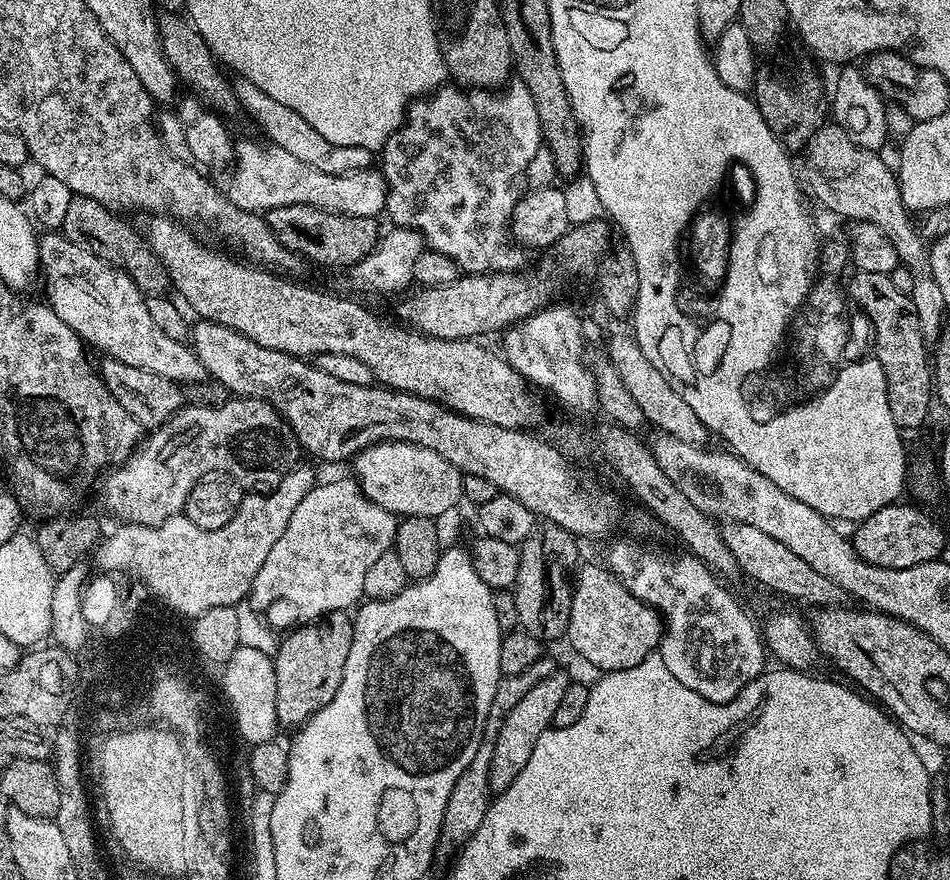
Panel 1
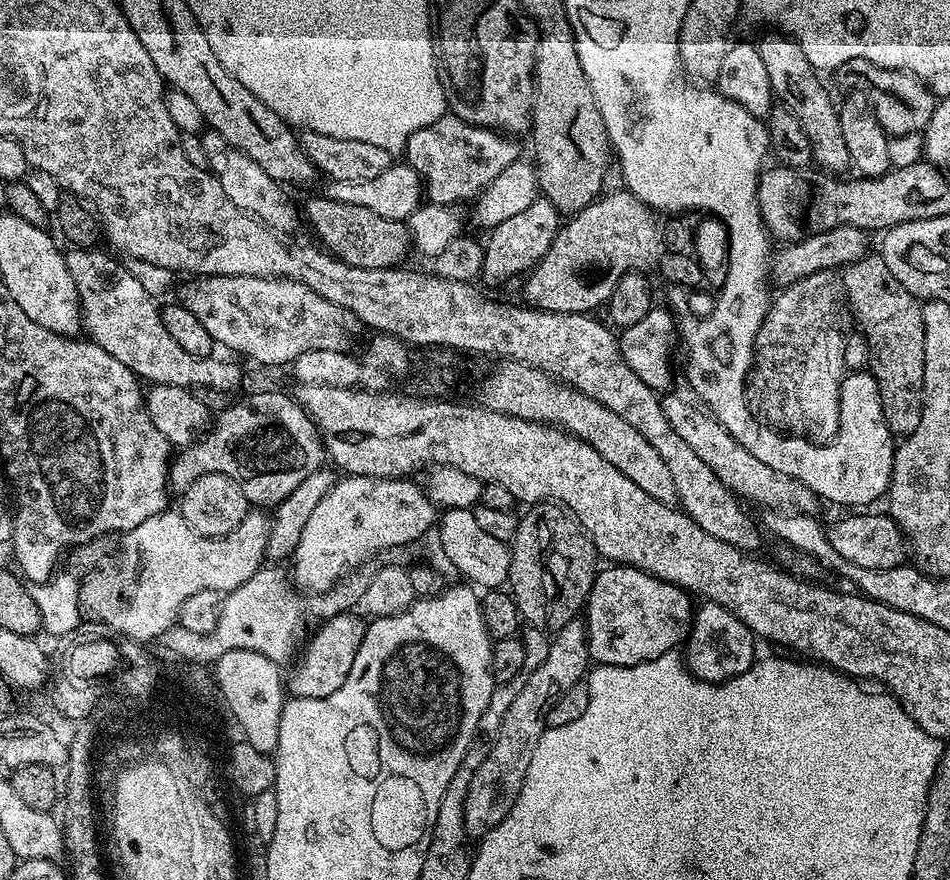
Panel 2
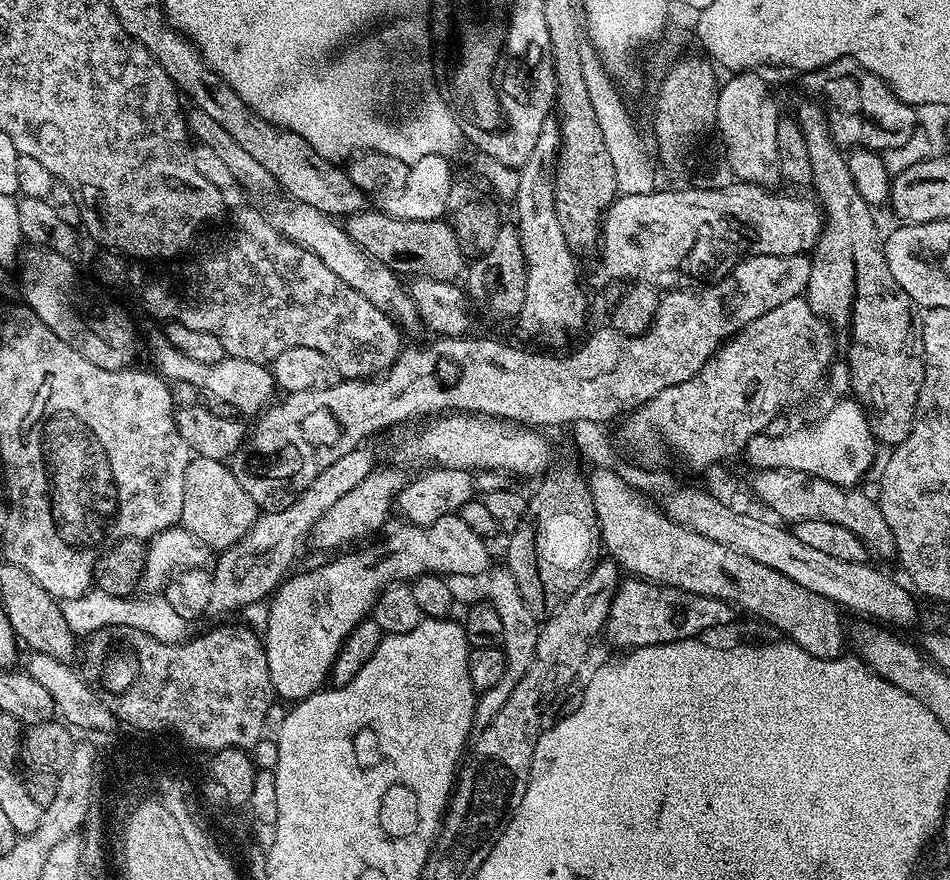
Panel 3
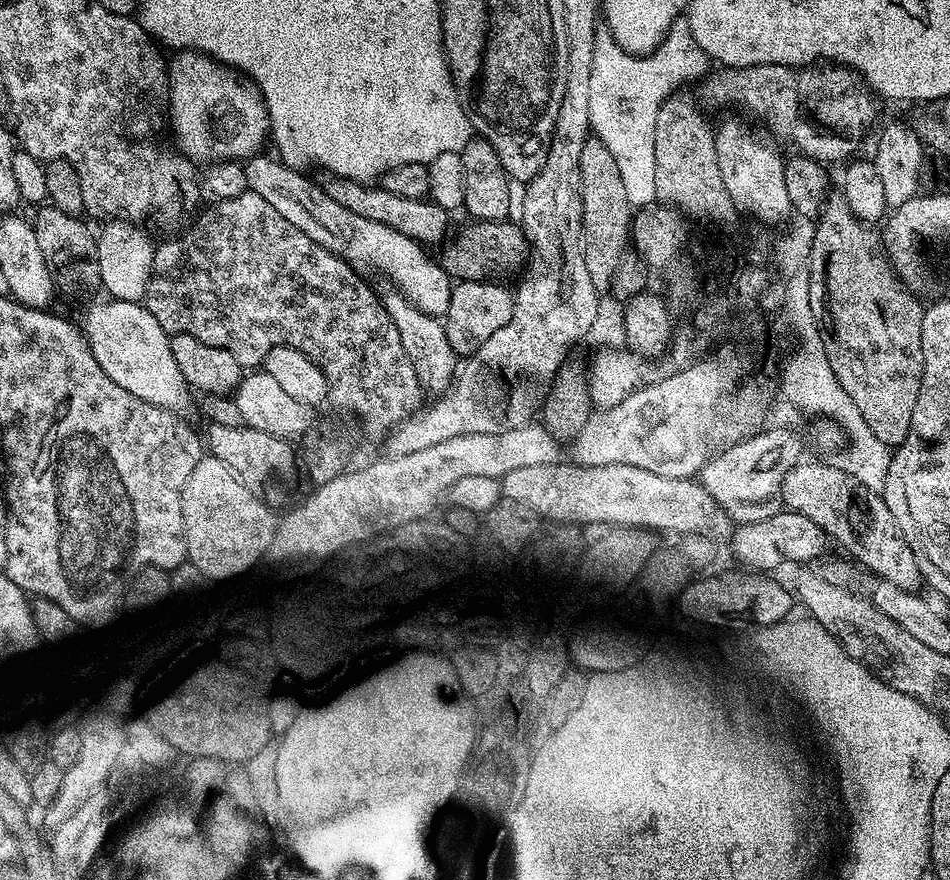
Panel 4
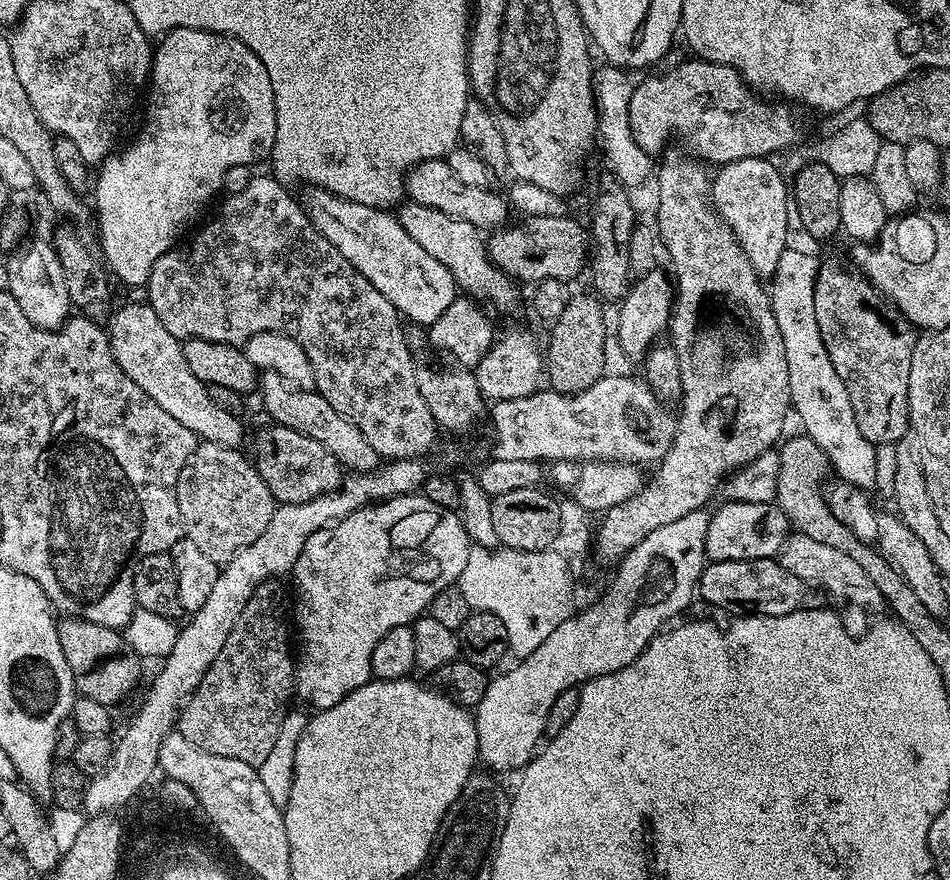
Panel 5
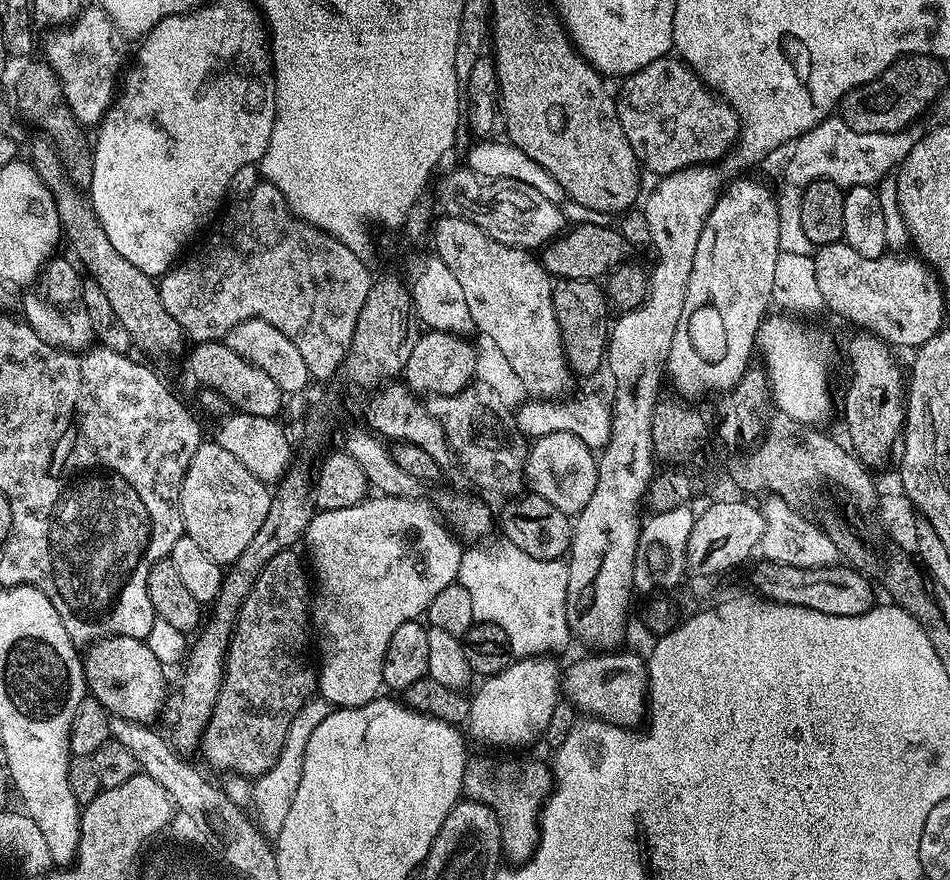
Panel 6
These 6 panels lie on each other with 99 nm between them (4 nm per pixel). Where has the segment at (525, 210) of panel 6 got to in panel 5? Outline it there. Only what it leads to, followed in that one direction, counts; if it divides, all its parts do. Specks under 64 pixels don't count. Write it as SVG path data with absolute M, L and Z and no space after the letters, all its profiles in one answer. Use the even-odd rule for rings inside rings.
M444 158L424 160L412 169L406 180L406 196L411 203L442 210L442 214L450 214L450 218L462 218L481 230L496 230L509 223L509 201L492 191L478 186L466 186L466 182L462 182L462 178L450 170Z

